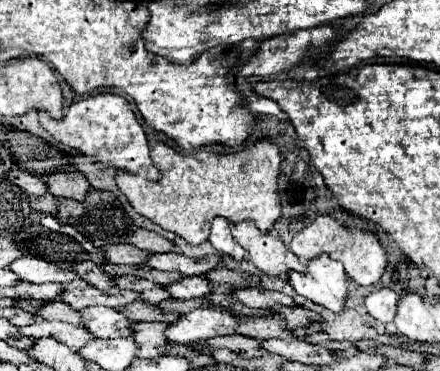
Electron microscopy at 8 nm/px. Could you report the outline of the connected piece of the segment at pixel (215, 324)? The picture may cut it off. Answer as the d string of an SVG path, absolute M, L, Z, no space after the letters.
M197 308L169 326L169 340L179 344L199 344L215 336L233 334L239 318L233 312L217 308Z

